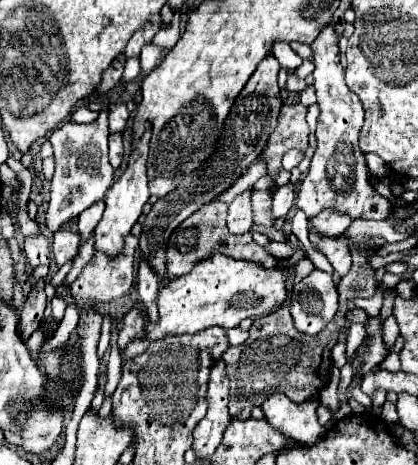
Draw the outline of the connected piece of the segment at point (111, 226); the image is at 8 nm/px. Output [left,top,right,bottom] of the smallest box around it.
[94,123,150,255]

